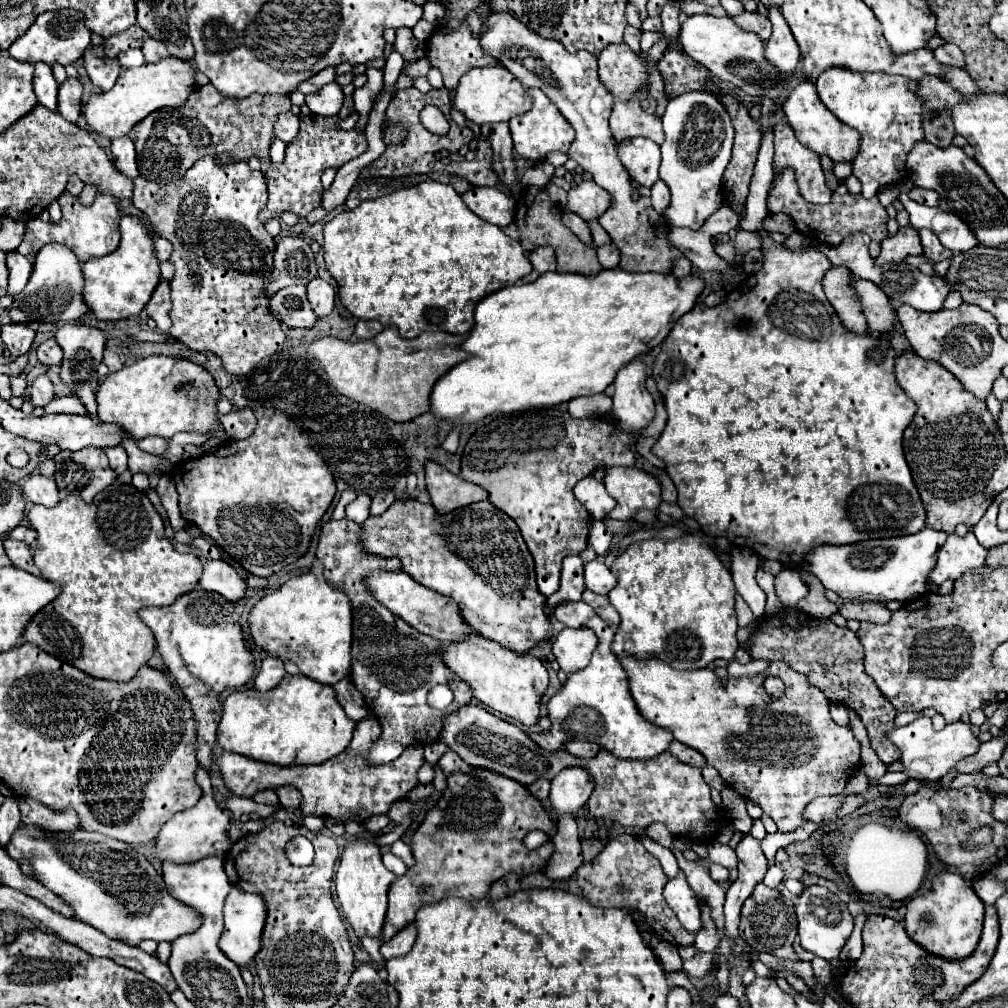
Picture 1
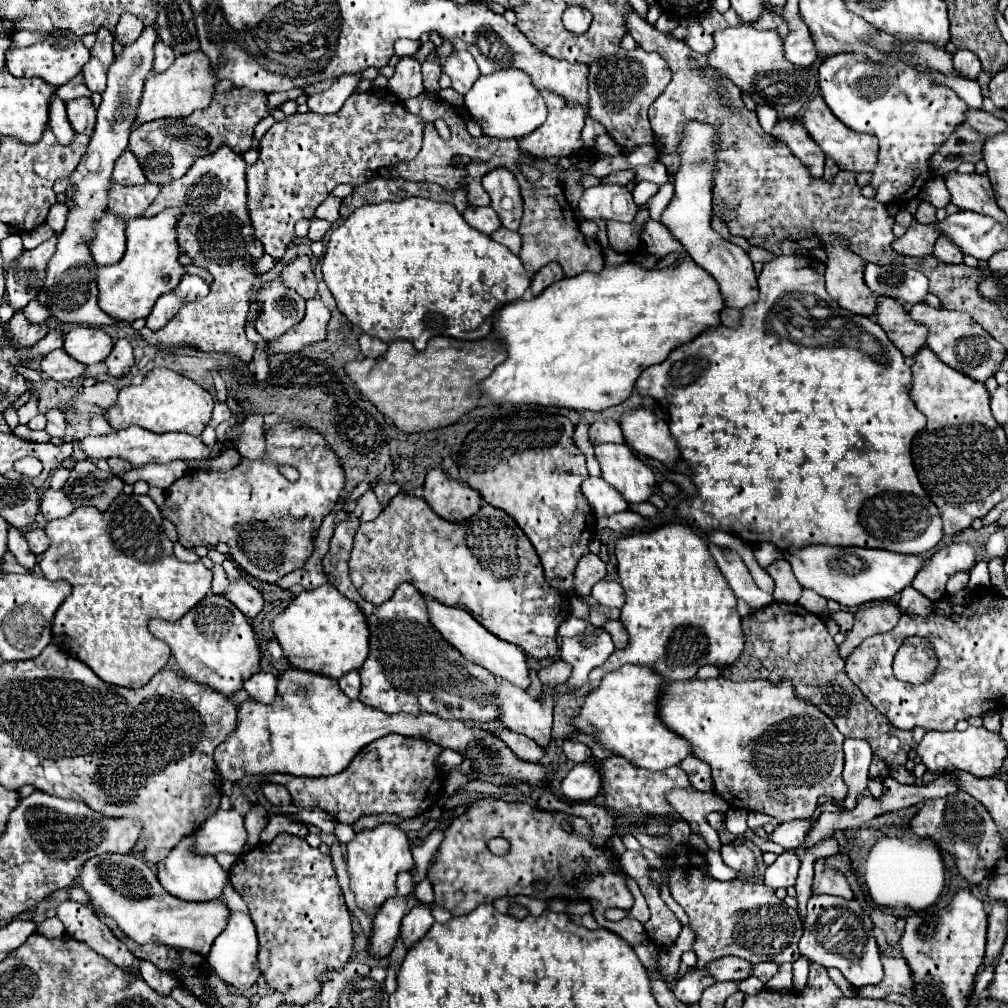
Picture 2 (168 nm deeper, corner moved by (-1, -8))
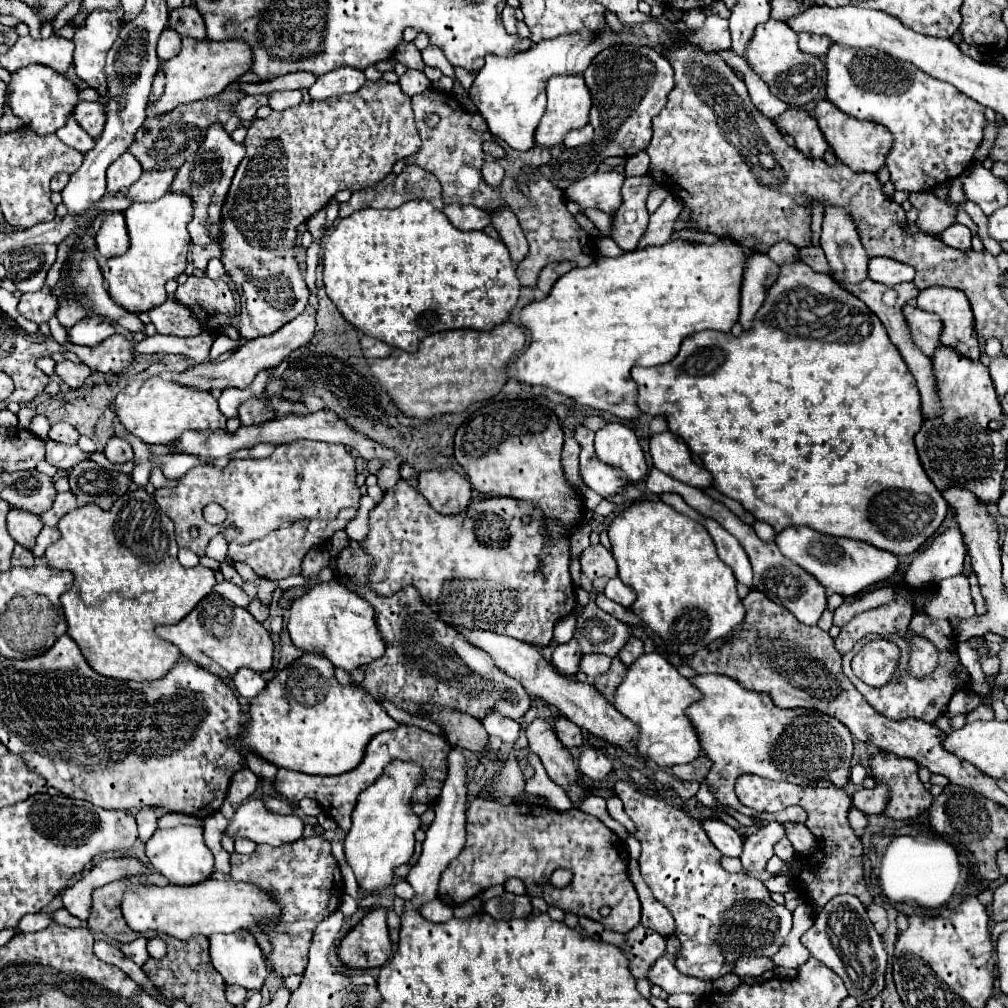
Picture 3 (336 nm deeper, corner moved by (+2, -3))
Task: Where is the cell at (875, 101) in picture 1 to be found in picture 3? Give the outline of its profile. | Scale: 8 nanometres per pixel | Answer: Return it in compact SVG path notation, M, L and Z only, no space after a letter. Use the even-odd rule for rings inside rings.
M835 43L825 59L827 65L827 99L857 119L869 119L885 125L893 133L893 147L887 155L887 167L897 191L931 191L933 187L963 175L971 163L973 153L983 141L983 129L987 125L985 107L963 95L957 87L933 79L917 69L913 63L893 59L879 49L853 49Z

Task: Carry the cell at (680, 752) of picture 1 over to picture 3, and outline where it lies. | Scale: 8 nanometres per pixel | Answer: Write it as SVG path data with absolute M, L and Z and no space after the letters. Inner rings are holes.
M701 755L691 763L671 767L671 771L681 781L703 781L705 775L709 773L709 767L711 767L711 759L707 755Z

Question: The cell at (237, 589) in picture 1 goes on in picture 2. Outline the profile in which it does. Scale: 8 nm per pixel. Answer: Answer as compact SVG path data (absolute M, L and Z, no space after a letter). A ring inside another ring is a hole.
M244 578L230 580L230 586L226 588L224 598L230 600L246 618L254 618L264 606L262 594L256 588L252 588Z

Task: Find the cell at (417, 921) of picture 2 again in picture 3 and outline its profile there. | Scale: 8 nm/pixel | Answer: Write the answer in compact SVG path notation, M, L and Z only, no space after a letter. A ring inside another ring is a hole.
M451 749L451 753L447 755L447 781L443 785L441 797L435 801L435 821L431 823L431 827L427 829L427 837L423 841L423 853L417 861L415 867L411 867L411 871L407 873L408 883L417 891L417 897L411 901L415 905L415 909L421 909L421 905L425 905L427 901L437 897L437 885L439 885L439 877L443 873L443 869L459 855L459 851L465 845L465 809L467 809L467 759L463 757L463 753L459 749Z

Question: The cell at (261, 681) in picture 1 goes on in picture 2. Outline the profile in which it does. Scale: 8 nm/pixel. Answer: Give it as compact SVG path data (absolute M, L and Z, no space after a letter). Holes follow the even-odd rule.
M256 672L244 682L244 690L250 694L250 698L262 704L272 704L272 700L276 698L276 686L278 678L272 672Z

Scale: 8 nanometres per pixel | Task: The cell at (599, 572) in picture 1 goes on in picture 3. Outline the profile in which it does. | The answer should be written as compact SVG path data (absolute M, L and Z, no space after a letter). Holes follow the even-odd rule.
M619 577L615 579L609 579L607 585L605 585L605 591L603 591L611 601L623 605L623 607L631 607L631 603L635 601L635 591L631 591L631 587L623 585L623 581Z

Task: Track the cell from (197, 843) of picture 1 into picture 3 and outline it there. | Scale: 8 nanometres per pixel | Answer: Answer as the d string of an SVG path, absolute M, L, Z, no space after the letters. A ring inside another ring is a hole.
M249 799L237 807L227 833L233 837L247 837L255 843L279 847L301 839L303 819L297 815L273 813L261 799Z

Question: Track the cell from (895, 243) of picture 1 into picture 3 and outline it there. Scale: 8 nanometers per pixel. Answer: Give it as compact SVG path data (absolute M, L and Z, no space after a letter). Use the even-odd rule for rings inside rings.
M931 191L911 193L909 199L919 209L919 229L929 235L939 235L957 221L957 209L947 199L937 199Z

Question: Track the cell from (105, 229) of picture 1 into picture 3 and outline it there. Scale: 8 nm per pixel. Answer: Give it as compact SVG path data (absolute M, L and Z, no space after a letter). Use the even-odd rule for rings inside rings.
M123 213L103 215L95 241L101 257L111 259L115 255L123 255L129 249L129 233L127 233Z

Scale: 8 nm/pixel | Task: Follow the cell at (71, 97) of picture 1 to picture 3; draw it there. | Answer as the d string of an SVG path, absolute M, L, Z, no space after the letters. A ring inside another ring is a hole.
M81 101L75 107L73 113L75 121L93 137L97 139L103 133L105 127L105 107L101 103L89 103L89 101Z

